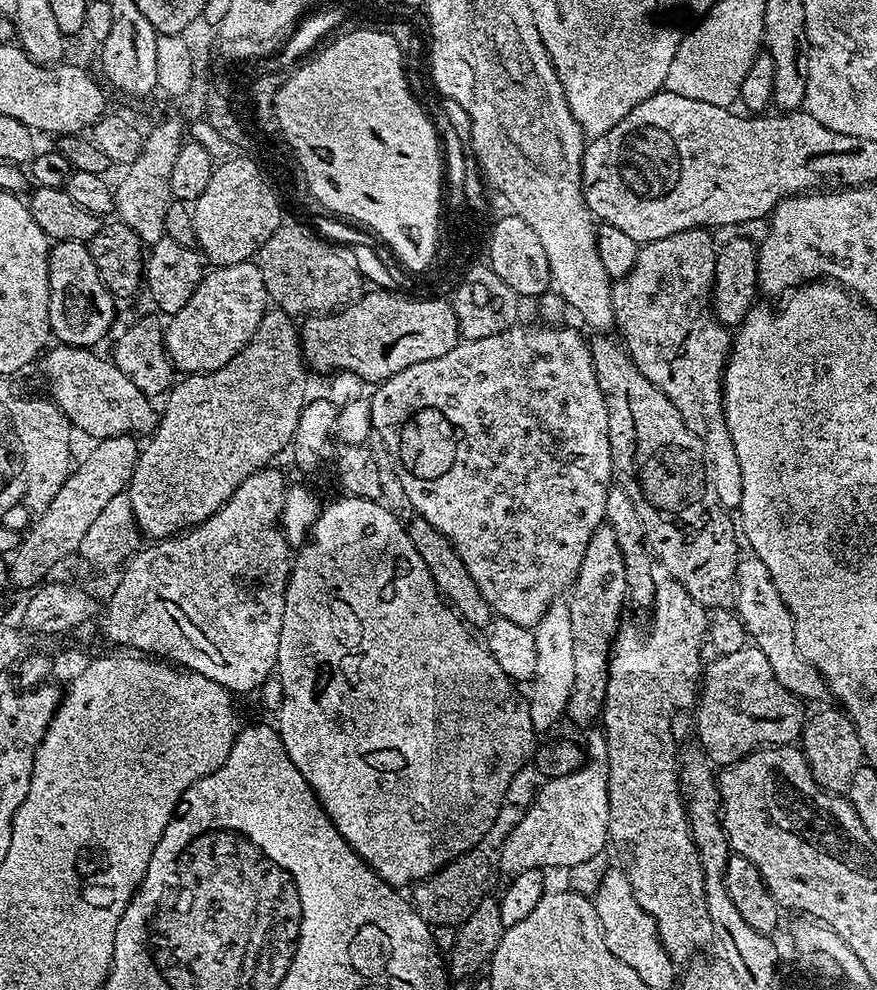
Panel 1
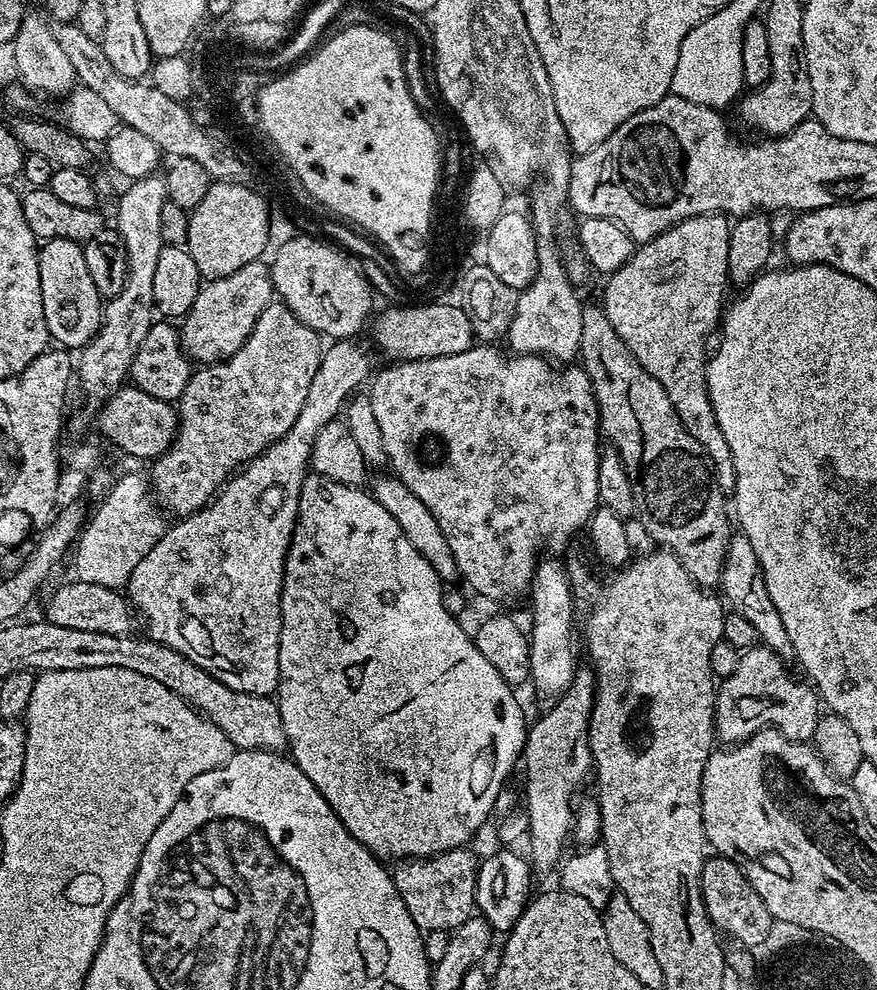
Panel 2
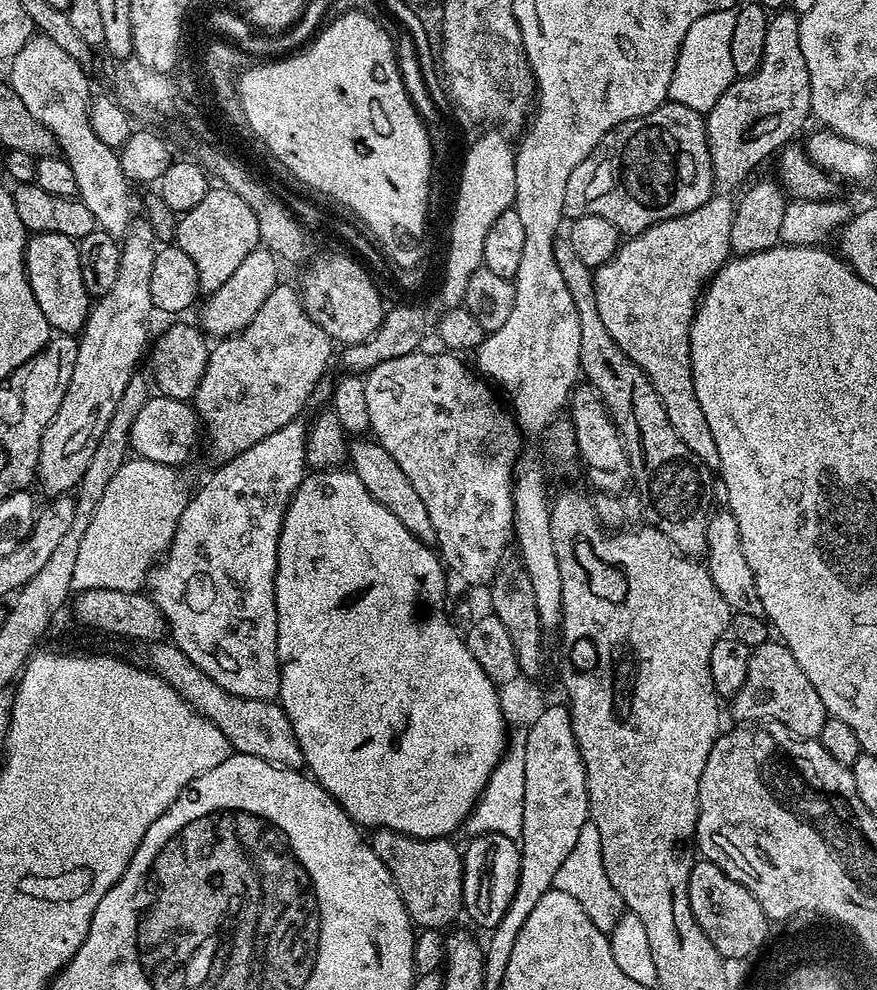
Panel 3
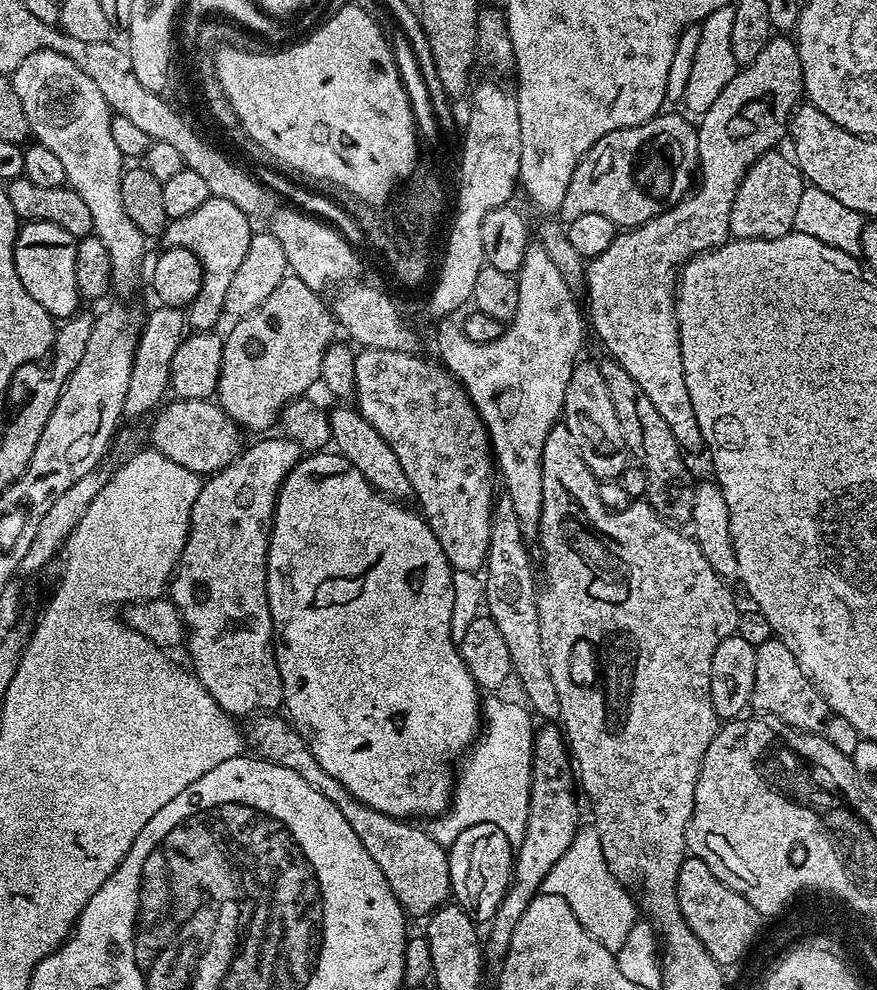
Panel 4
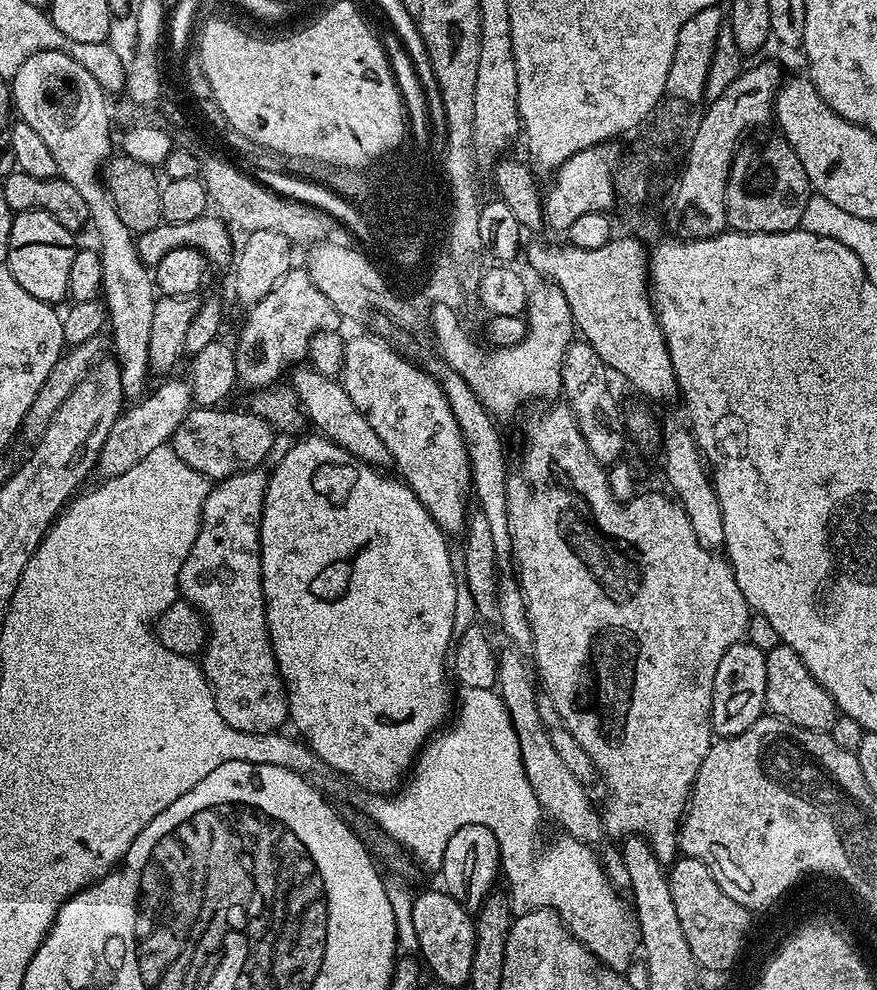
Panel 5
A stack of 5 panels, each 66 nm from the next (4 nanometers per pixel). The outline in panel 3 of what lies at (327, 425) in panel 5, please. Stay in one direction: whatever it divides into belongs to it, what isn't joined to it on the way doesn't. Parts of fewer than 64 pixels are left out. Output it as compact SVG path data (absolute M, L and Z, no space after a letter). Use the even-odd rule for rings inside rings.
M374 438L353 439L348 445L347 459L350 461L350 471L358 478L358 482L362 482L362 486L366 486L370 498L386 506L386 510L390 510L390 514L394 514L394 518L398 518L398 522L402 522L402 526L406 526L406 530L410 530L410 534L417 536L422 543L429 546L436 544L434 522L430 522L430 514L426 514L422 497L418 495L418 490L414 490L414 486L410 486L410 478L402 474L402 466L390 458L378 441Z

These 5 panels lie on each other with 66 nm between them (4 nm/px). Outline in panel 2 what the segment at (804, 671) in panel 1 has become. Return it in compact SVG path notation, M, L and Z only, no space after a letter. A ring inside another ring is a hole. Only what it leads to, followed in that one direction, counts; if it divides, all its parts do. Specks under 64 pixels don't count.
M742 534L733 535L728 541L728 552L724 556L718 588L727 607L732 612L742 614L742 618L746 618L750 622L750 626L754 626L757 641L763 647L769 648L771 652L777 654L791 653L792 643L788 641L786 626L782 626L782 618L778 618L778 610L774 610L774 602L770 602L770 598L766 594L764 572L760 568L760 563L750 542Z

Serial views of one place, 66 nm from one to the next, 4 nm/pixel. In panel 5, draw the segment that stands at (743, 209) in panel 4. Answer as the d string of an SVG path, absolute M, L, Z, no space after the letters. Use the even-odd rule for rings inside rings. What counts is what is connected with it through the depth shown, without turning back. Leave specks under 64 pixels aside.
M776 134L765 144L747 143L737 147L724 191L728 228L733 232L797 231L810 195L806 170L802 170L798 154Z

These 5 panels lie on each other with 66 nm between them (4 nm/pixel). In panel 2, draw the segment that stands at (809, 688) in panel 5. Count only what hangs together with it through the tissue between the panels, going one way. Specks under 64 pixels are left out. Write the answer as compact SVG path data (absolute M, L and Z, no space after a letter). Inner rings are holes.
M745 648L739 653L733 672L719 681L714 736L721 745L739 744L769 726L791 740L811 741L816 721L822 715L822 701L811 683L795 680L780 660L783 659L769 648Z

